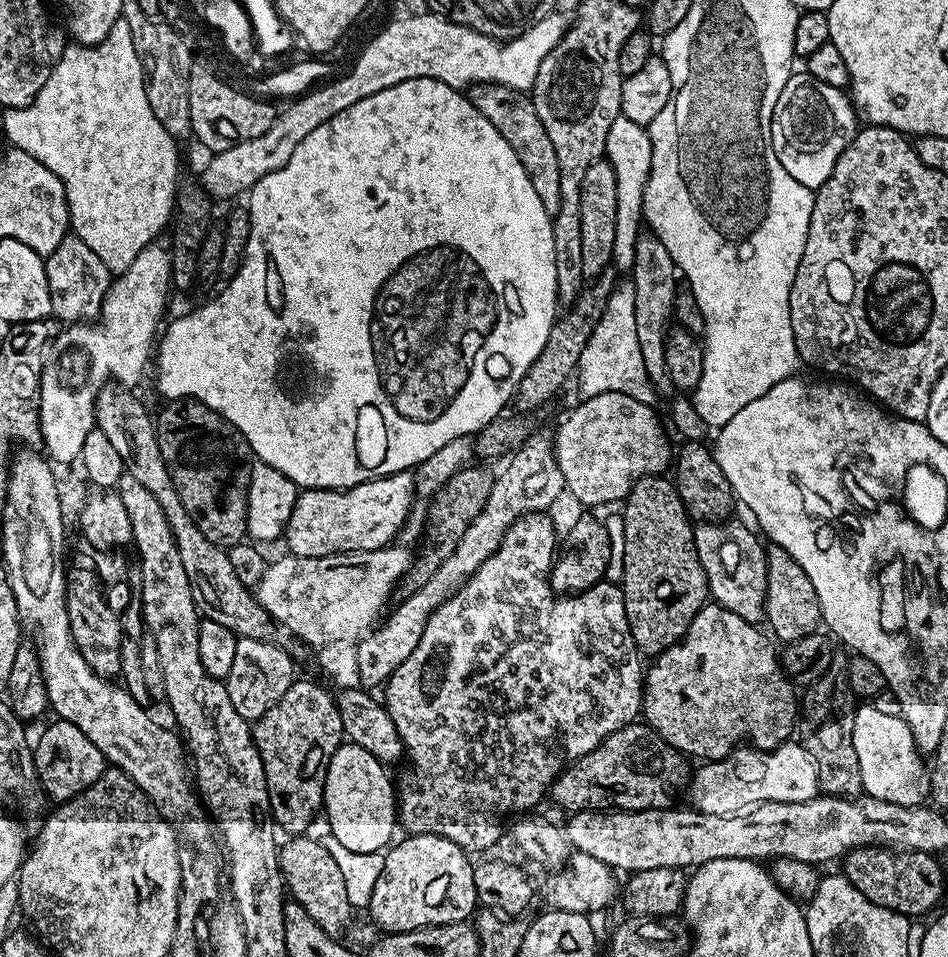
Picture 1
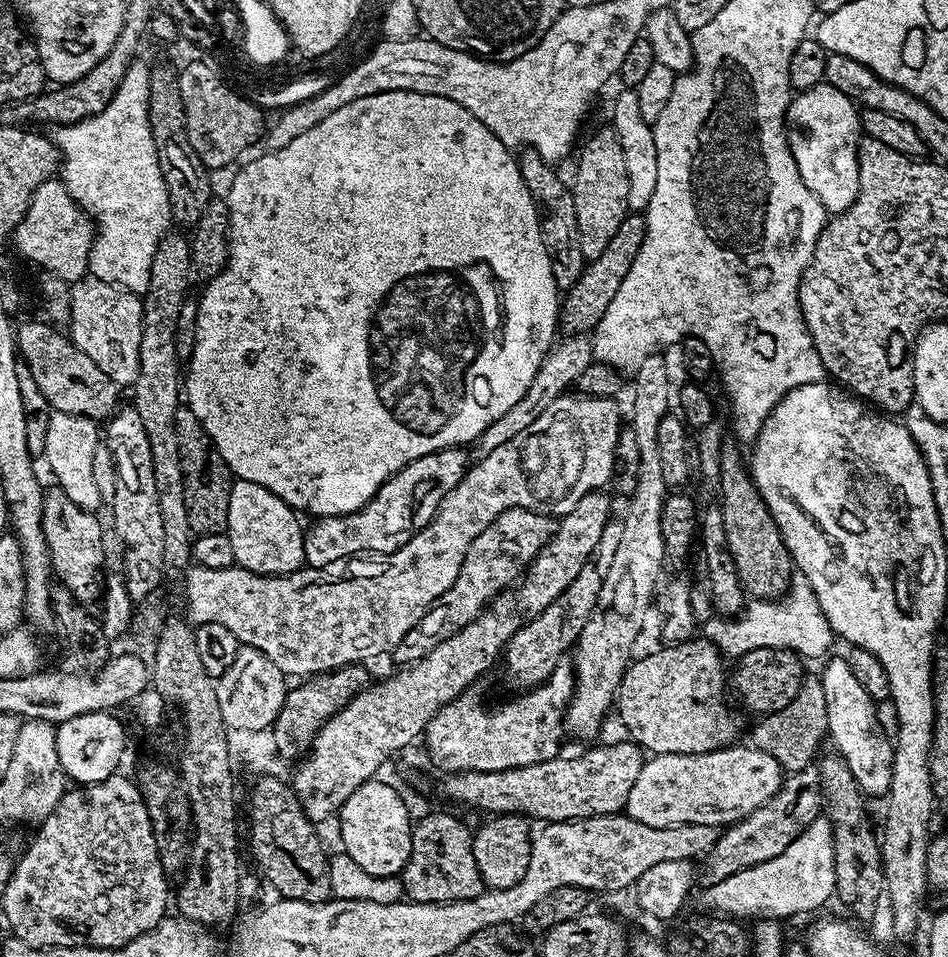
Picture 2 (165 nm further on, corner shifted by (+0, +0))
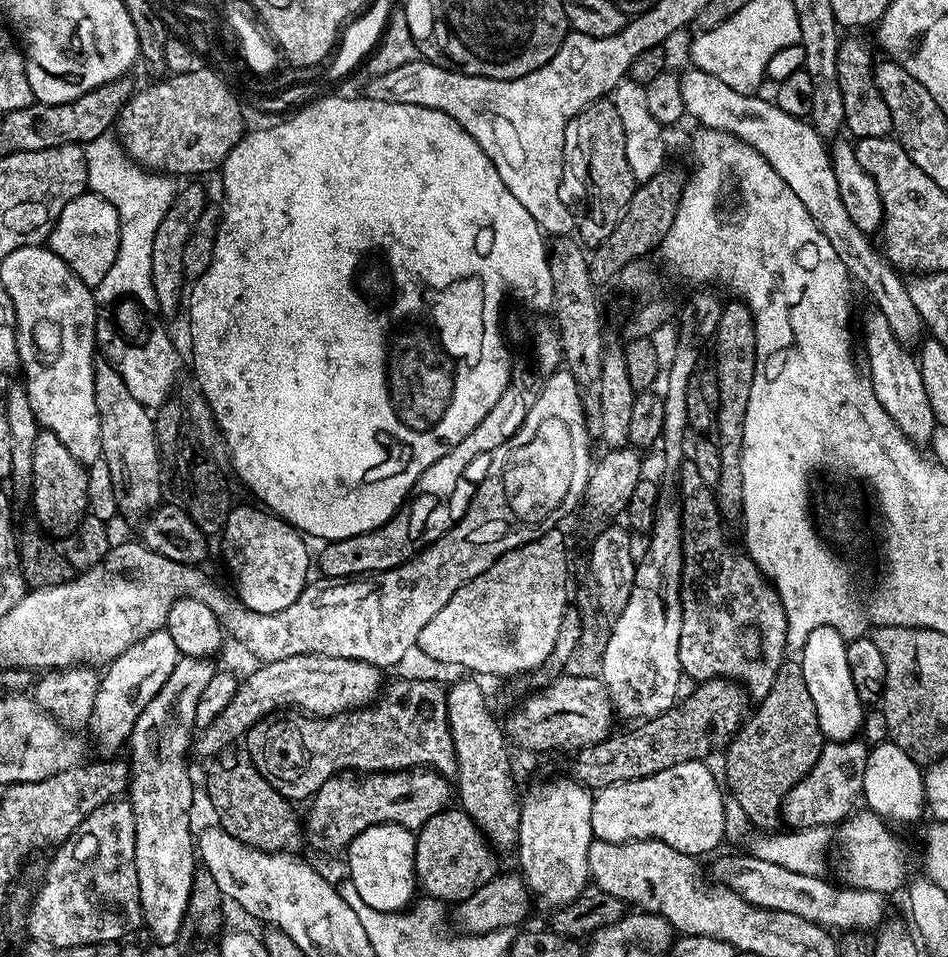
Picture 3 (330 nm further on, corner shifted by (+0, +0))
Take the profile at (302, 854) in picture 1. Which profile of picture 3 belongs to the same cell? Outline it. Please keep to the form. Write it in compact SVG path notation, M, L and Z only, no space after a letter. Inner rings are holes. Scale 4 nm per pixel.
M247 759L216 768L208 776L208 800L216 811L219 827L243 844L263 852L296 850L302 836L302 820L296 817L293 801L283 797Z

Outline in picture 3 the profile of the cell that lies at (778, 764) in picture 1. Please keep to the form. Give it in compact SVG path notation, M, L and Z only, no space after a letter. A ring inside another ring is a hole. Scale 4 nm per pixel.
M699 760L672 766L661 773L599 789L592 802L592 835L597 840L624 844L627 840L661 840L688 856L715 853L724 834L725 789Z

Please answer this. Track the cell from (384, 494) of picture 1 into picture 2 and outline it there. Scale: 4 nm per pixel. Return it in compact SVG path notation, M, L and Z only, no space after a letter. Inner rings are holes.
M463 447L443 448L398 470L356 512L313 519L304 534L304 564L309 568L325 568L339 560L356 558L361 554L396 552L430 523L446 494L458 486L469 467L470 456Z

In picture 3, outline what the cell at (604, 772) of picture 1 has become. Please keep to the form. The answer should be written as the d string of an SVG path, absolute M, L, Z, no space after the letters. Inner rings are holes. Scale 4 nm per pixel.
M410 768L407 770L403 770L401 772L370 772L364 775L361 775L359 778L360 780L340 780L344 779L341 778L339 775L331 776L328 781L324 783L324 785L319 788L310 800L310 803L307 805L308 808L308 820L306 816L306 832L312 835L312 844L316 848L325 848L328 852L336 852L339 850L347 849L348 845L351 844L353 838L358 835L362 830L366 830L370 826L374 826L375 824L397 824L398 826L402 826L403 828L411 828L413 830L419 830L420 827L425 824L430 818L434 818L438 815L439 812L445 811L449 807L448 804L451 802L453 803L454 800L454 788L452 788L448 783L450 783L449 777L443 776L440 772L434 772L427 768Z

